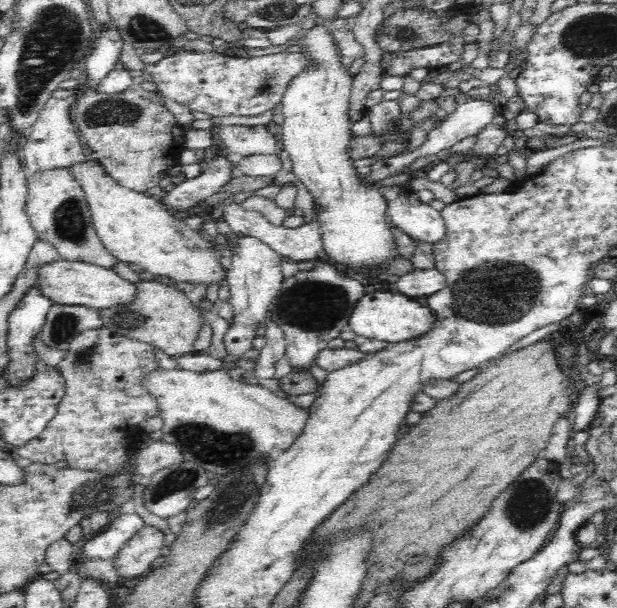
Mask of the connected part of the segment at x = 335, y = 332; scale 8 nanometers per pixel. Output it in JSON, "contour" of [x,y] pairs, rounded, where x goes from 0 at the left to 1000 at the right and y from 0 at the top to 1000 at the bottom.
{"contour":[[[524,428],[509,434],[507,442],[485,446],[460,459],[436,503],[439,525],[459,541],[462,551],[462,587],[481,607],[502,607],[511,582],[530,571],[535,559],[551,553],[564,533],[571,505],[592,480],[582,459],[564,454],[553,438]]]}

